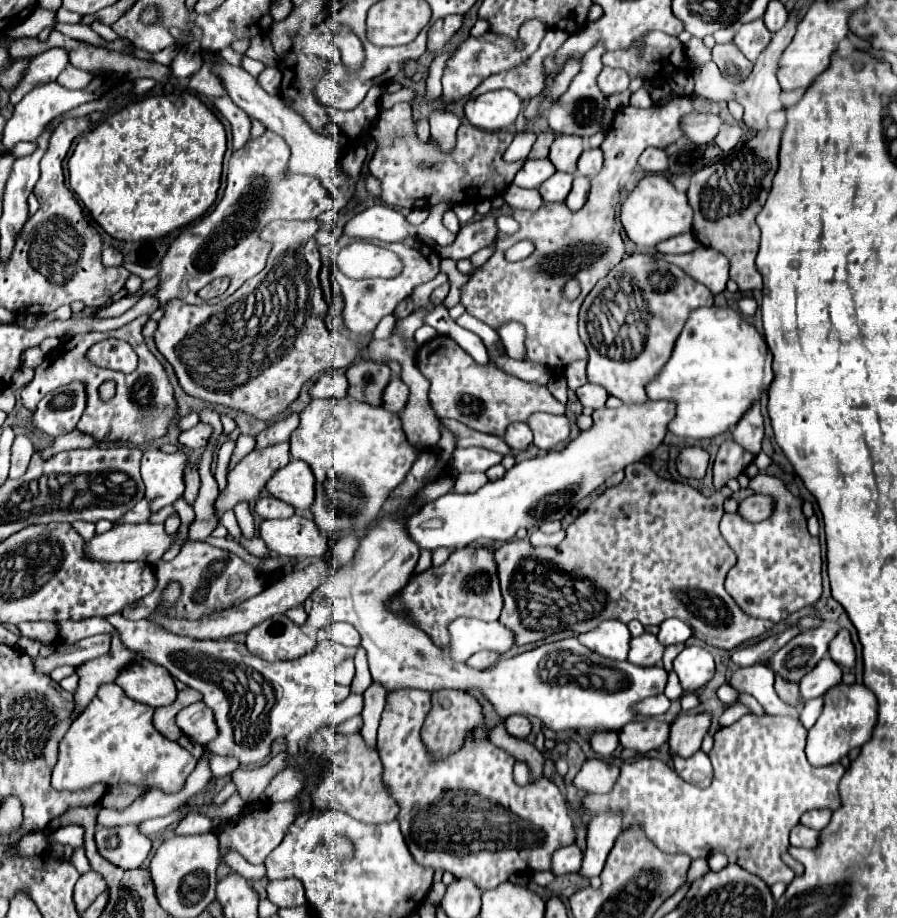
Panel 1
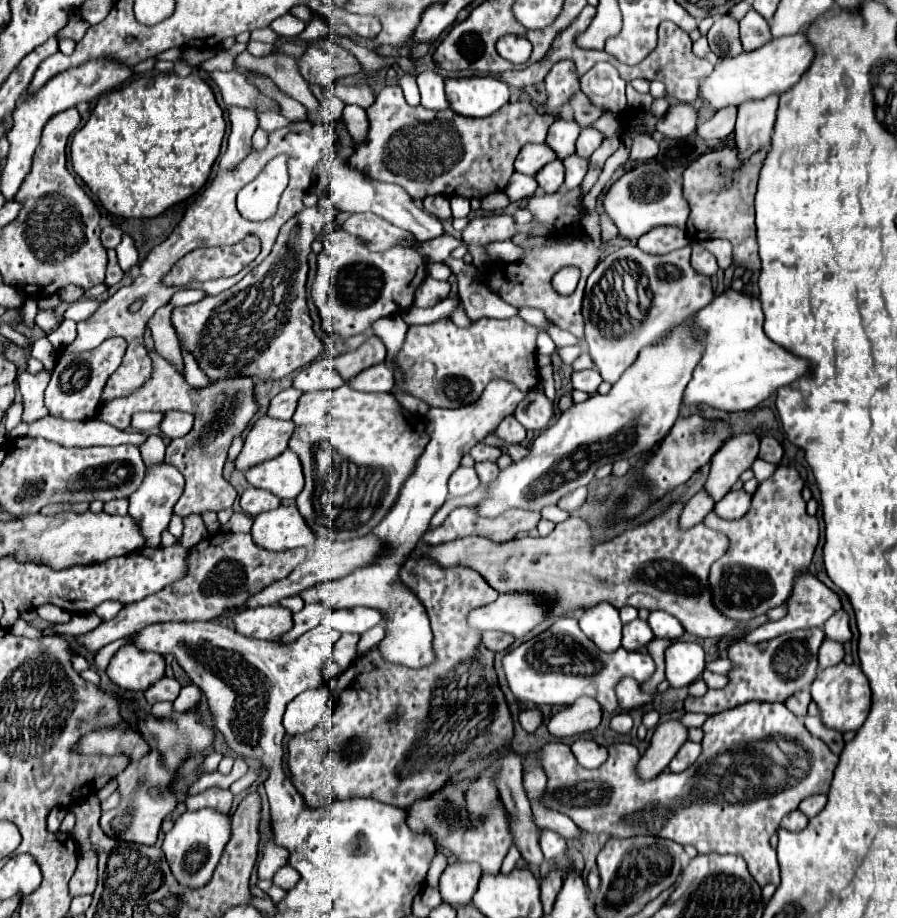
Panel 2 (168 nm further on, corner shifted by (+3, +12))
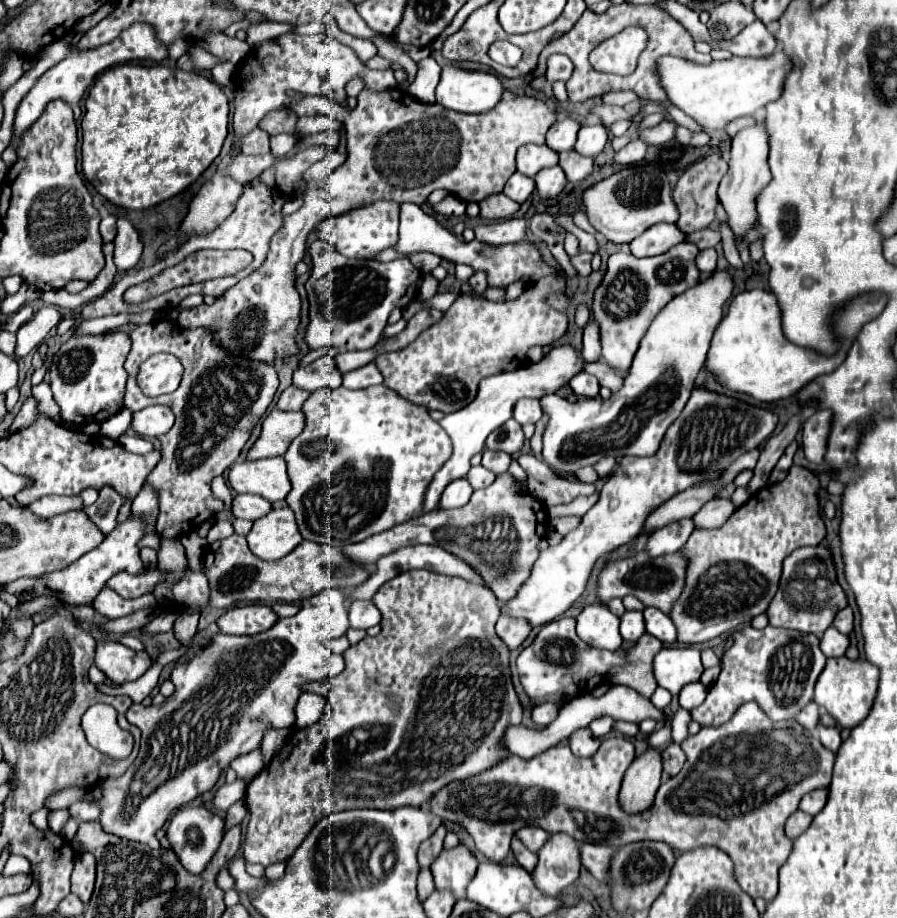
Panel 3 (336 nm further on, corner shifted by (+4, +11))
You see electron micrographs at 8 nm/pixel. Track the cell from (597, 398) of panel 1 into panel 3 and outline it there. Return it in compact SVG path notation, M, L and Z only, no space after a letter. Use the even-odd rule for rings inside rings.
M579 372L577 376L573 376L573 380L569 380L569 386L579 398L595 398L599 394L597 378L587 372Z

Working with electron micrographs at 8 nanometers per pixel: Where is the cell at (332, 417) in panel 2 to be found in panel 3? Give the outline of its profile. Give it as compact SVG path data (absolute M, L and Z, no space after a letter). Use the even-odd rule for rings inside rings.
M339 386L335 390L331 388L321 388L315 390L309 400L305 400L303 404L303 414L305 414L305 428L303 432L291 442L291 446L285 452L285 462L287 462L287 472L293 484L293 490L287 494L287 504L289 508L295 512L297 516L297 524L299 524L299 532L305 540L311 542L319 542L319 544L329 544L329 546L347 546L347 544L355 544L361 542L373 534L379 534L383 530L389 530L409 518L413 518L415 514L421 512L421 502L423 502L423 494L427 490L427 484L431 482L433 474L445 464L445 460L451 456L451 440L445 434L445 430L429 418L427 408L425 406L417 406L407 402L405 398L401 398L399 394L395 394L393 390L385 388L385 386L369 386L365 390L349 390L345 386Z

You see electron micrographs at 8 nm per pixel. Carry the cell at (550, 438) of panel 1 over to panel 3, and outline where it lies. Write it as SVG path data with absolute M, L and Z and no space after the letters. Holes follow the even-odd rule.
M523 398L515 404L513 408L513 418L523 426L523 424L535 424L539 418L541 418L541 404L539 400L529 400L529 398Z

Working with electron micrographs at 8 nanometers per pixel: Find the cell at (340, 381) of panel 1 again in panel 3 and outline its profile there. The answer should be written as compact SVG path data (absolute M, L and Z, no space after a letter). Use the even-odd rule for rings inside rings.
M323 356L307 366L299 366L293 374L293 386L307 392L315 392L319 388L339 388L341 372L331 356Z

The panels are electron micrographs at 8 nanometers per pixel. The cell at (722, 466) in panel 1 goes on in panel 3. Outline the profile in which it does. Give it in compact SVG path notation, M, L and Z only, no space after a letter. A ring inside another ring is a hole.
M685 518L685 520L679 520L679 522L667 524L667 526L655 530L649 536L649 542L647 542L645 550L649 550L651 556L677 552L679 548L685 546L685 542L689 540L689 536L691 536L693 530L695 530L693 518Z

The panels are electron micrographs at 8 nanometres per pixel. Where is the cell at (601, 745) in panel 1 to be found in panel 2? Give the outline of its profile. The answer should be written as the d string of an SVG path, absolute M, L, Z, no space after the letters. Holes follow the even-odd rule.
M580 697L568 707L562 707L550 721L548 721L548 731L550 735L562 739L562 737L572 737L574 733L586 733L592 731L600 725L602 719L602 707L596 699L590 697Z

